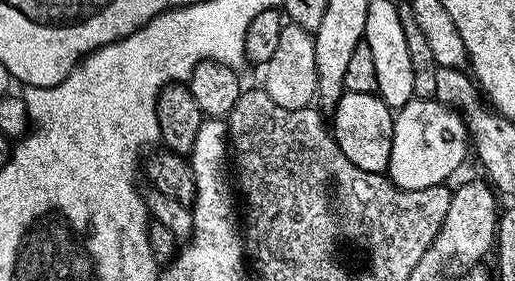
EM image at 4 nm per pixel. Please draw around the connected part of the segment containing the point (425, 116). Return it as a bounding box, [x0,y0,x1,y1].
[388,99,468,189]

